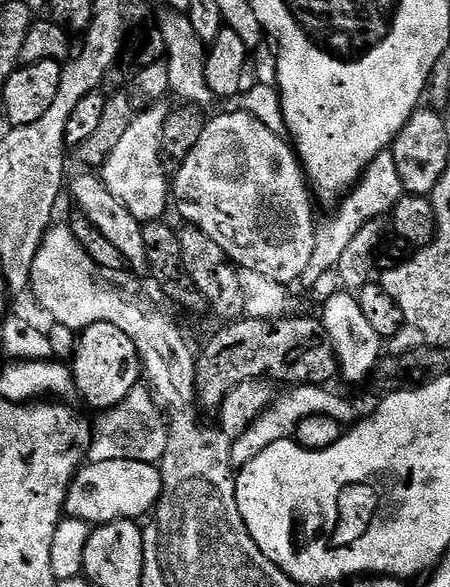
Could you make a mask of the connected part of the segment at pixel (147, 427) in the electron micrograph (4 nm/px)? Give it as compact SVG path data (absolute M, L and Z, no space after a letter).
M147 384L135 385L112 409L105 409L94 421L92 443L88 447L87 460L91 463L107 463L109 459L134 459L142 463L158 463L164 458L166 421L162 410L156 406L156 399Z

